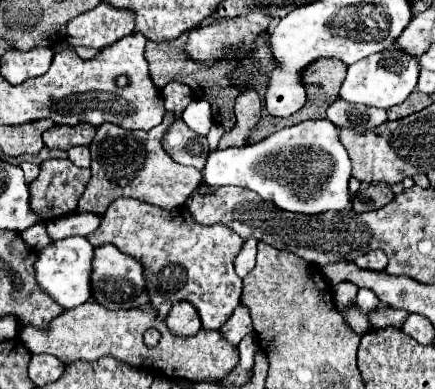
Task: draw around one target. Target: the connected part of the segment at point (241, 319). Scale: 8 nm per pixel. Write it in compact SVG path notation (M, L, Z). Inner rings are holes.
M237 305L237 309L233 311L233 315L229 317L229 321L225 321L225 325L221 325L219 333L221 337L225 337L225 341L229 341L231 345L239 345L239 341L245 335L254 332L249 309L245 309L245 305Z

